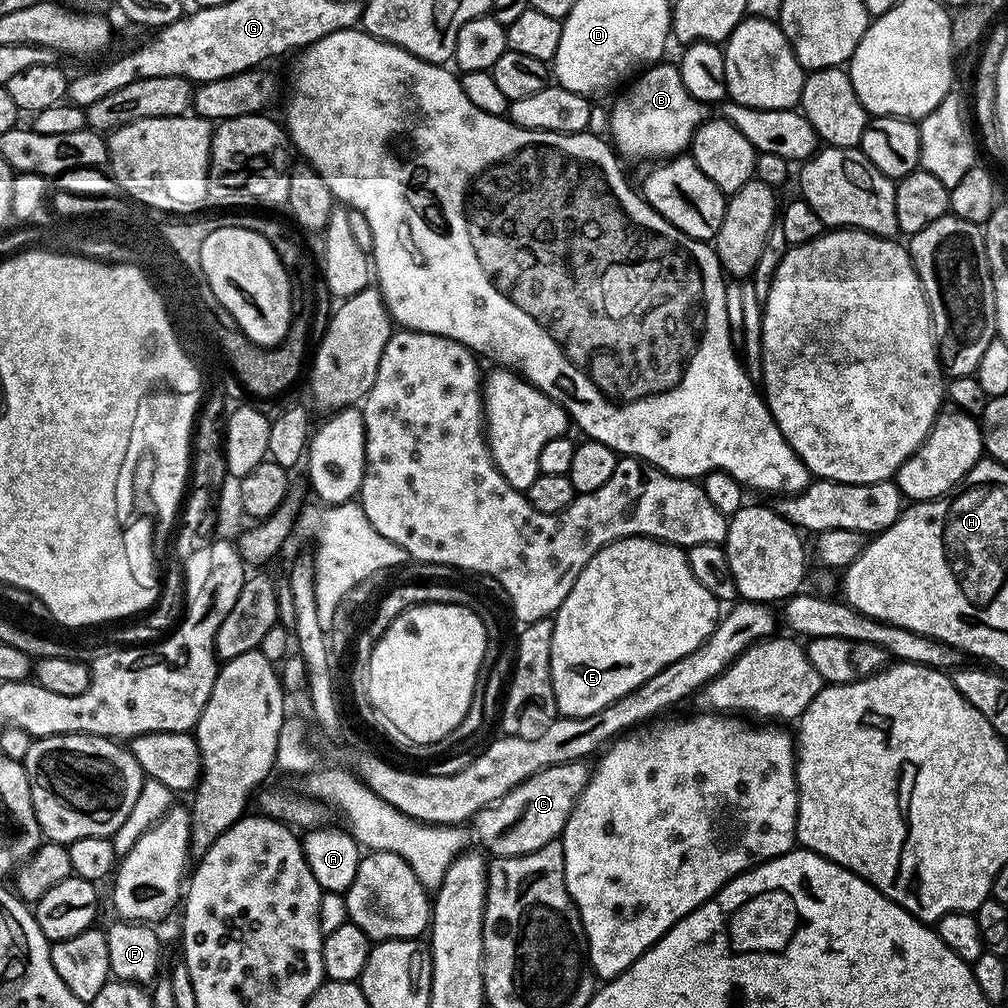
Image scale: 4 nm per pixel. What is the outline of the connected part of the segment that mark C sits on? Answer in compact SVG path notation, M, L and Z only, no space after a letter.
M582 760L550 766L543 768L541 772L535 772L530 778L514 786L514 790L510 790L494 803L487 804L472 817L470 832L475 843L477 840L481 844L477 845L493 857L521 856L546 846L563 833L589 775L589 765Z

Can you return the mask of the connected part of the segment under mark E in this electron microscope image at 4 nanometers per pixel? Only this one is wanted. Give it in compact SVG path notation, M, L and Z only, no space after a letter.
M627 536L605 544L602 550L598 550L598 554L594 554L594 558L590 558L590 562L586 562L586 566L582 566L582 574L578 574L574 586L570 586L570 594L566 594L562 606L556 611L552 620L550 674L552 675L552 689L556 699L557 713L561 717L585 716L602 710L602 706L610 706L610 702L614 702L618 698L630 694L630 690L642 686L644 680L654 678L654 674L658 674L658 670L670 666L670 662L678 662L678 658L682 658L686 654L690 654L690 650L702 646L702 642L706 642L706 638L716 629L721 615L721 601L716 600L714 594L710 594L710 590L706 590L706 586L702 586L702 582L698 582L698 578L694 578L694 570L690 570L687 551L677 544L667 544L664 540L655 540L649 536Z

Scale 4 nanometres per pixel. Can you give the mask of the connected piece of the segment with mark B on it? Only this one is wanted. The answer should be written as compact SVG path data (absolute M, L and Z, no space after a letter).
M661 62L652 65L650 68L643 69L643 71L615 97L615 100L617 99L616 105L611 105L608 127L610 129L611 143L621 157L629 156L632 160L648 160L651 156L660 156L656 158L679 156L691 145L693 134L695 134L696 129L704 123L706 119L705 109L699 100L695 100L695 98L688 93L686 86L682 86L682 74L680 73L679 67L677 67L675 63L668 63L669 62Z

